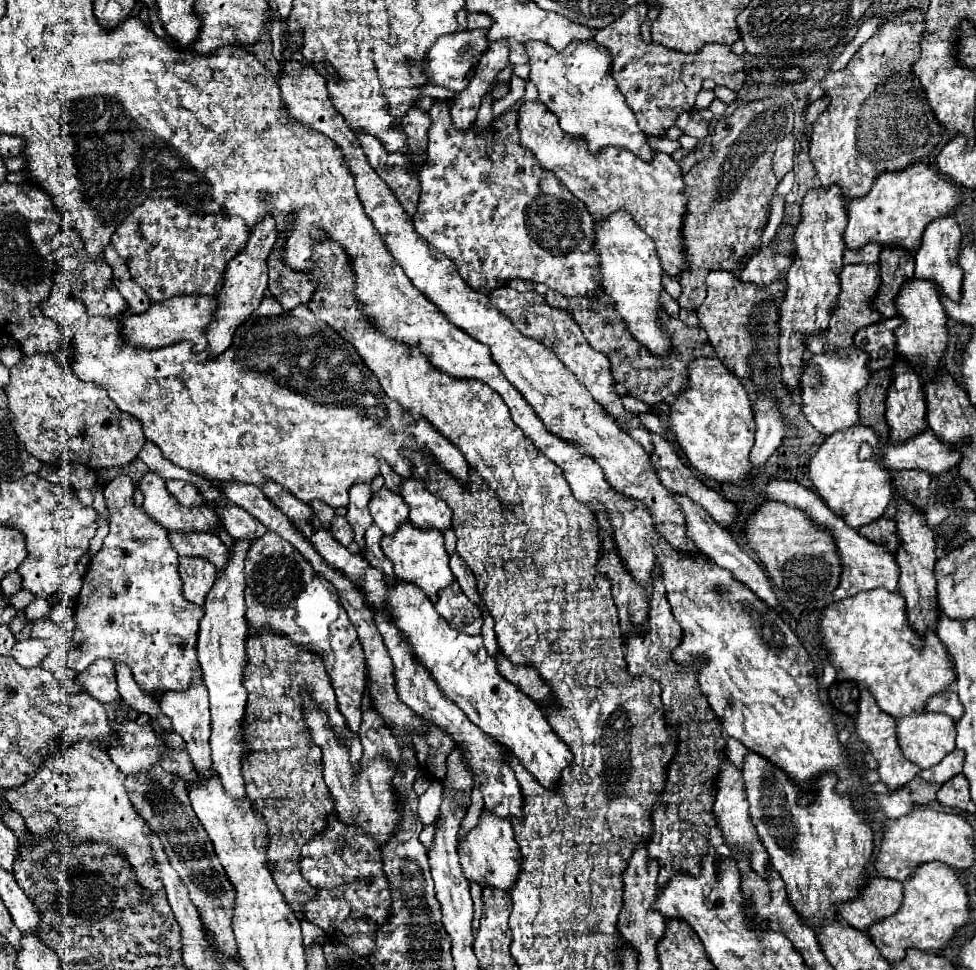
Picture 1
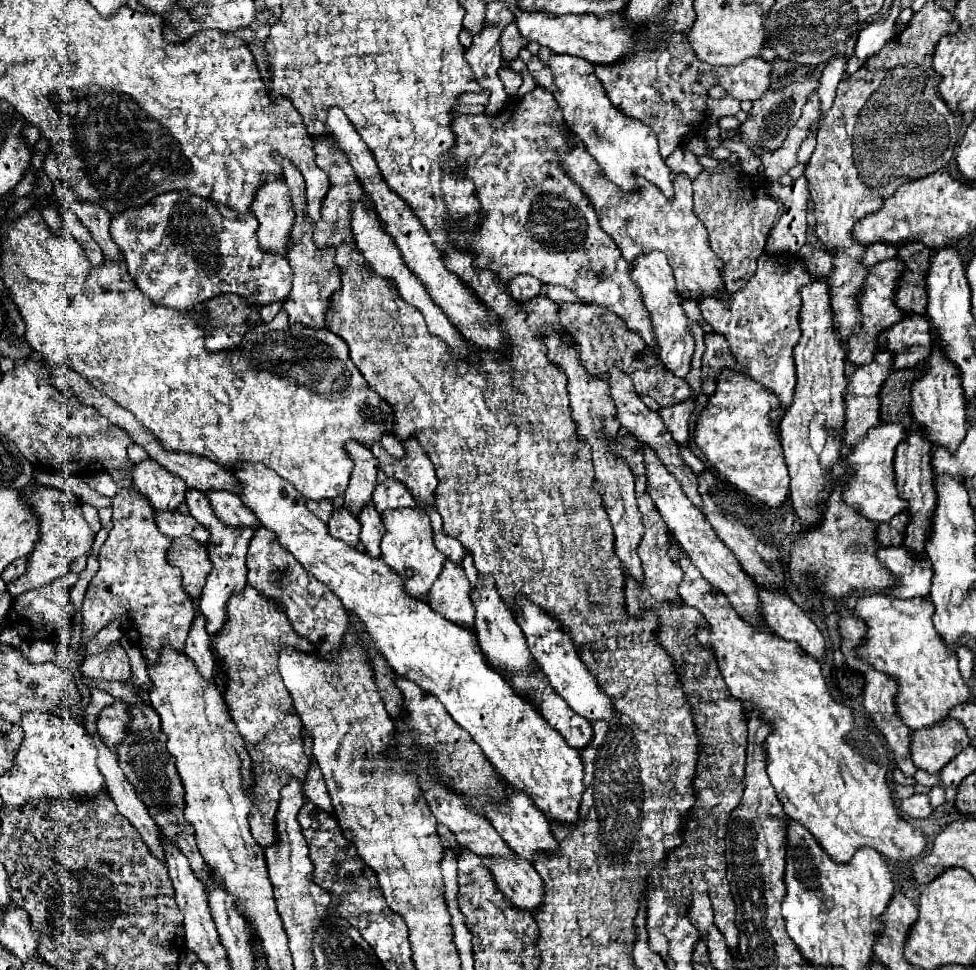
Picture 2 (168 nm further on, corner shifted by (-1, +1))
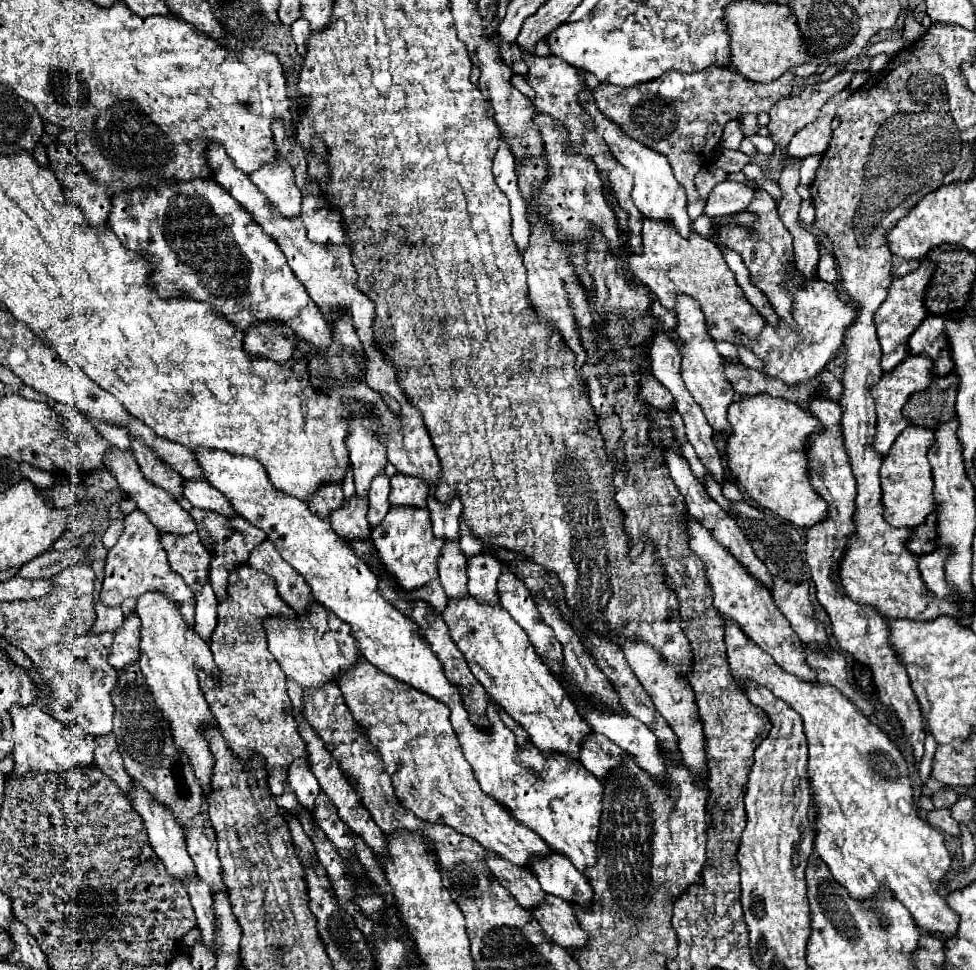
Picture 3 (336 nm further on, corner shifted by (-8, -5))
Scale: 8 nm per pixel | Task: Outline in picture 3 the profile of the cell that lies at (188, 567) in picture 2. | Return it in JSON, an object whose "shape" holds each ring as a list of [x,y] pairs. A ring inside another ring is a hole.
{"shape":[[[160,532],[160,542],[172,570],[184,578],[192,592],[198,592],[208,580],[210,566],[210,552],[202,546],[198,532],[188,536],[168,536],[168,532]]]}

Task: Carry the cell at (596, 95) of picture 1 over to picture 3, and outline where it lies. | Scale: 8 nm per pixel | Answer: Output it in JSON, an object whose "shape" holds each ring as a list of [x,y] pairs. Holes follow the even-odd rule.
{"shape":[[[586,92],[586,96],[580,96],[580,102],[584,106],[584,110],[594,118],[596,122],[596,130],[598,134],[606,140],[612,156],[632,174],[634,178],[634,190],[632,190],[632,200],[636,204],[636,208],[650,220],[664,220],[664,222],[672,222],[674,228],[680,232],[680,236],[690,236],[692,232],[692,220],[688,218],[686,212],[686,192],[682,188],[682,184],[678,184],[678,180],[672,174],[672,168],[668,164],[668,158],[664,158],[662,154],[642,146],[640,142],[628,138],[616,124],[612,124],[608,118],[604,118],[598,108],[594,106],[594,98],[590,92]]]}

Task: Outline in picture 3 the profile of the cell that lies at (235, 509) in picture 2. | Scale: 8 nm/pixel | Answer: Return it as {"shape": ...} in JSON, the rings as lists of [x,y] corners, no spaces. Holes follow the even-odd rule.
{"shape":[[[184,480],[184,492],[182,494],[196,508],[220,512],[220,514],[224,514],[228,518],[236,516],[232,504],[228,504],[226,496],[220,494],[216,488],[212,488],[208,482],[202,482],[202,480]]]}

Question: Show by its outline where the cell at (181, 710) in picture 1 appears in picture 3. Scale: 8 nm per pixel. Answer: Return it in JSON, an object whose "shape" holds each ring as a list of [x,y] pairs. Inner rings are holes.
{"shape":[[[206,582],[206,586],[198,594],[194,594],[194,600],[196,600],[196,614],[194,614],[196,632],[204,640],[210,640],[216,628],[216,606],[218,606],[216,594],[212,592],[212,584]]]}

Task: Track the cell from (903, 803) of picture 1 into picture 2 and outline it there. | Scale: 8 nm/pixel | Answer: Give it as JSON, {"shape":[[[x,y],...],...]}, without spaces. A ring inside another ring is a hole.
{"shape":[[[913,794],[901,802],[901,810],[911,818],[927,818],[933,808],[929,804],[927,794]]]}

